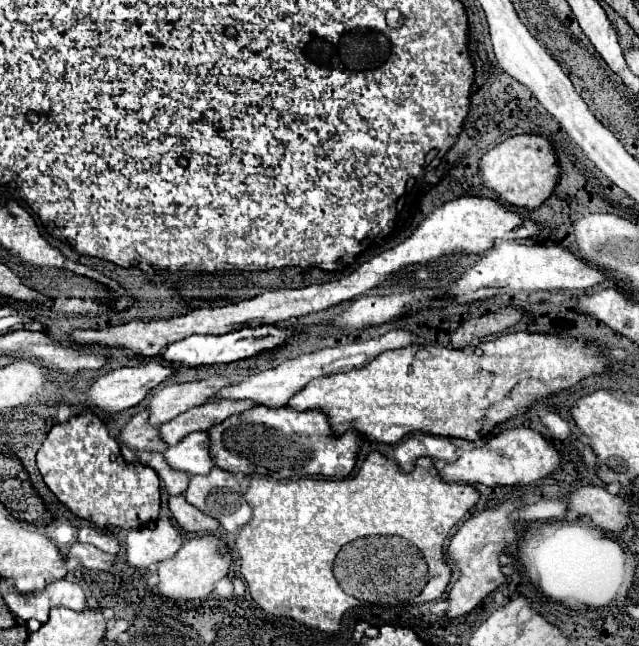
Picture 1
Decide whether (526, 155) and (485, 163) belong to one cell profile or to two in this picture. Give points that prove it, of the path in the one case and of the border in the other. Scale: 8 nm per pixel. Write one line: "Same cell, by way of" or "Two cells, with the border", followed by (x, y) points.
Same cell, by way of (506, 158)

